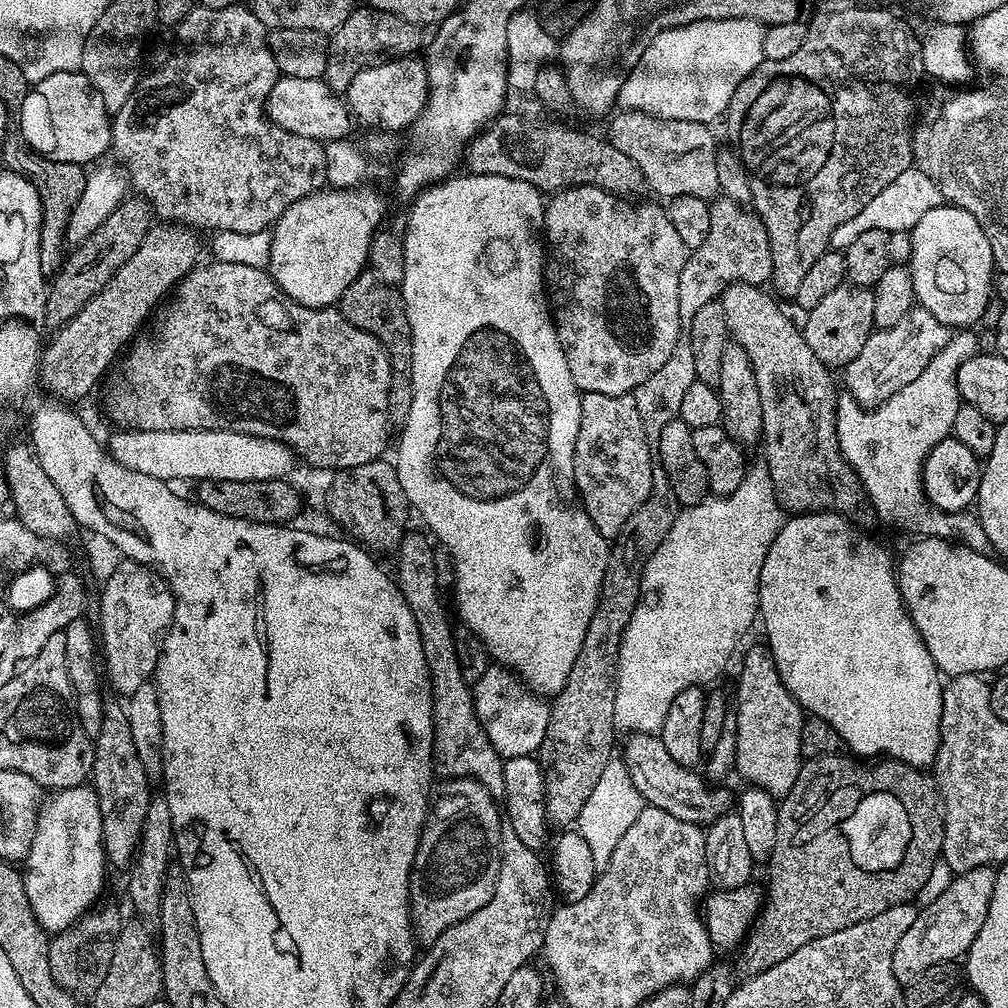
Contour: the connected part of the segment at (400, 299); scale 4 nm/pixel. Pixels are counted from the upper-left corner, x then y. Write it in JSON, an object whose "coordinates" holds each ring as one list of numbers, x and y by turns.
{"coordinates":[[373,274,360,276,348,287,346,294,338,302,341,314,371,336,376,336,384,345,392,367,390,398,388,399,388,418,393,425,403,426,410,414,412,401,412,335,410,322,406,318,404,297,391,284,384,284]]}

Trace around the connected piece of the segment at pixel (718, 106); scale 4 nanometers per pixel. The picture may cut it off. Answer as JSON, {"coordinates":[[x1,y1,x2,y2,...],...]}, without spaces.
{"coordinates":[[726,18,725,20,699,20,658,34,650,42,642,58,632,67,620,88,618,104,630,112,647,112,661,120,689,120,711,125,727,113,734,98,734,90,763,62,762,38,765,25,757,20]]}

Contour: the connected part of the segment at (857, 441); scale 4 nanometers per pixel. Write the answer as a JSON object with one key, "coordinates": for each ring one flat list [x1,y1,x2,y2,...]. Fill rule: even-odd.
{"coordinates":[[947,351,934,354,930,366,910,386,902,386,898,394,876,408,865,410,853,396,841,395,836,401,836,433,848,465,860,479,867,503,880,511,882,519,908,532,917,532,917,537,951,540,983,556,992,556,992,543,986,538,986,530,982,530,979,516,968,510,943,512,924,494,926,458,938,442,949,439,954,414,961,406,956,375,965,357,948,355]]}

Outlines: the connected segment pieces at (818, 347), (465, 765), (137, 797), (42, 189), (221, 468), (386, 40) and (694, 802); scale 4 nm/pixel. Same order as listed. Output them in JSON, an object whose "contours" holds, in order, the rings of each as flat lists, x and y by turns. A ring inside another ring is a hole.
{"contours":[[[845,282,838,286,838,290,826,294,818,306,807,309,805,316,808,317,802,323,806,346,818,354,823,364,843,366,858,358,862,346,866,346,866,338,874,330,874,298,872,288]],[[409,530,404,533,400,547,394,553,394,579,400,587,402,598,406,598,406,606,410,606,410,614,414,614,414,622,418,622,418,634,422,638,422,650,426,654,426,666,432,679,434,772,440,778,465,776,482,782,482,786,486,786,492,797,500,802,504,799,502,770,505,759,498,754,498,750,494,750,494,746,490,746,490,738,486,738,486,730,482,730,482,722,474,710,471,687,462,678,462,666,456,653,457,633,452,632,451,622,444,617,444,604,440,601,442,589,438,586,438,574,434,566,437,549,433,541,421,532]],[[115,695,104,697,104,713,102,714,102,730,93,739,95,750,90,782,98,798,98,810,101,814,102,842,104,843,104,859,109,865,127,869,133,863,134,854,140,849,143,832,143,820,147,808,152,804,154,793,151,792,150,781,142,762,138,762,138,749,134,747,134,738,130,734,130,722,124,713,124,704]],[[19,134,13,135,8,142,8,149,4,152,4,160,8,164,5,165,11,171,19,172,20,175,25,176,31,182,42,202,40,261,42,262,42,270,46,274,55,274,59,271,66,257,65,236,67,234,67,223,70,222,71,212,78,202,79,195,82,194,86,175,85,169,79,164,54,162,44,156,39,156,37,152,28,147,24,137]],[[120,430,106,440,107,451,122,466,150,474,165,482,172,480,282,480,289,474,294,461,292,449,280,440,267,440,222,430]],[[360,6,350,14,350,18,346,18,346,22,342,22,342,26,338,26,336,32,331,33,328,42,328,61,322,79,329,85,333,93,344,94,347,93,350,82,354,82,354,74,358,74,358,70,378,66,382,62,397,60,403,56,416,56,420,51,417,25,406,22,394,14,386,14,367,6]],[[641,732,629,735,624,744,622,759,634,788,642,794,645,805,649,808,666,810,682,822,707,826,729,811,734,804,734,796,727,792,727,787,713,786,699,771,682,766,670,758,666,746,662,746,659,735,647,736]]]}

